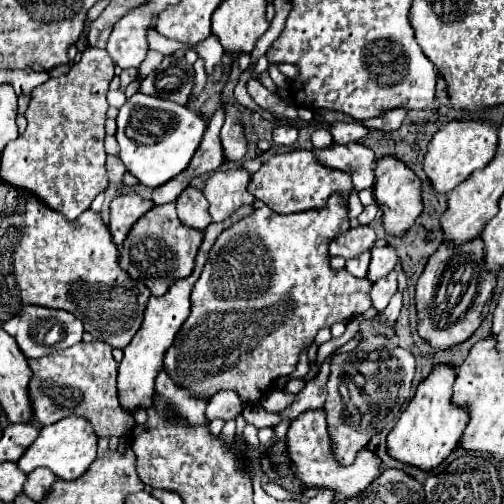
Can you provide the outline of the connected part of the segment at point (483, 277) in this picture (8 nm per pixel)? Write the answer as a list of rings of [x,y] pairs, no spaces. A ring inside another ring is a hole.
[[[480,239],[468,241],[460,247],[442,243],[428,259],[428,265],[416,283],[414,301],[418,311],[418,335],[436,349],[450,349],[464,343],[488,315],[496,275],[486,271],[482,247],[484,243]]]

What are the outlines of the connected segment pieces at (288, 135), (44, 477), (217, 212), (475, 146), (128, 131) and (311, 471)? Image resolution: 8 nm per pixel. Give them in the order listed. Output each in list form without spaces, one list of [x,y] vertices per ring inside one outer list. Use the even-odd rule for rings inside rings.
[[[280,125],[280,127],[274,127],[274,129],[272,129],[272,141],[274,141],[276,145],[288,147],[288,145],[292,145],[292,143],[296,141],[296,137],[298,137],[298,129],[296,129],[296,127]]]
[[[40,467],[40,469],[34,469],[32,473],[28,473],[22,491],[24,491],[32,501],[38,503],[38,501],[44,499],[46,491],[50,489],[50,485],[52,485],[54,481],[56,481],[56,475],[54,475],[50,469]]]
[[[242,167],[216,171],[204,185],[202,193],[210,201],[210,215],[214,221],[224,221],[238,207],[252,205],[254,197],[248,193],[250,173]]]
[[[452,121],[440,127],[440,131],[428,143],[422,167],[430,179],[430,185],[438,193],[452,191],[458,183],[466,181],[476,169],[486,167],[496,153],[498,137],[496,127],[488,121]]]
[[[136,93],[118,113],[116,139],[120,145],[120,159],[140,183],[146,187],[160,187],[188,167],[206,133],[206,125],[202,115],[190,111],[186,105]]]
[[[306,411],[298,417],[298,421],[294,421],[288,427],[286,433],[286,451],[290,457],[290,463],[294,467],[294,475],[300,479],[302,489],[332,489],[334,491],[334,503],[340,503],[344,499],[356,497],[358,493],[362,493],[380,473],[380,459],[376,457],[374,451],[360,451],[356,461],[348,467],[340,467],[332,455],[332,441],[328,435],[328,425],[326,425],[326,417],[324,411]]]

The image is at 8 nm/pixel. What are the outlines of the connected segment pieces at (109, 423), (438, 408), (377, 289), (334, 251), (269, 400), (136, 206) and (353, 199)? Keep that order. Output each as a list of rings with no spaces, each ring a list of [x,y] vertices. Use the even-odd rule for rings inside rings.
[[[104,341],[76,343],[64,351],[28,361],[32,369],[30,397],[36,423],[52,425],[64,417],[78,415],[92,421],[98,437],[122,437],[134,427],[134,419],[118,403],[116,371],[118,363],[112,357],[112,347]]]
[[[436,365],[426,381],[418,385],[418,391],[406,411],[400,415],[396,427],[390,431],[386,449],[388,455],[400,463],[432,471],[444,463],[444,459],[458,447],[458,441],[468,425],[468,411],[452,405],[452,383],[456,371],[448,365]]]
[[[392,271],[384,279],[378,279],[372,285],[370,295],[372,295],[372,307],[376,311],[384,311],[388,301],[390,301],[390,297],[396,293],[396,277],[398,277],[398,271]]]
[[[360,225],[360,227],[348,229],[348,233],[342,233],[340,237],[334,237],[328,247],[328,255],[352,259],[352,257],[358,257],[360,253],[368,251],[374,241],[376,241],[374,231],[370,227]]]
[[[275,390],[261,400],[261,406],[268,412],[282,412],[292,404],[295,397],[296,394],[286,393],[284,390]]]
[[[126,193],[126,195],[114,197],[110,203],[110,221],[108,221],[112,241],[116,245],[122,245],[122,241],[126,239],[132,225],[152,207],[154,207],[154,203],[150,199],[144,199],[136,193]]]
[[[362,143],[330,145],[326,149],[312,149],[318,163],[330,169],[340,169],[352,175],[353,190],[349,198],[349,219],[357,218],[363,210],[358,191],[370,189],[374,185],[374,151]]]

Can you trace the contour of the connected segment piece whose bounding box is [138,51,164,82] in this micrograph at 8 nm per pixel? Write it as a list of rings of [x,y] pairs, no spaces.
[[[150,51],[150,53],[147,53],[146,58],[138,69],[138,79],[140,79],[140,82],[142,82],[148,73],[151,73],[160,65],[162,59],[164,59],[164,55],[158,53],[158,51]]]

